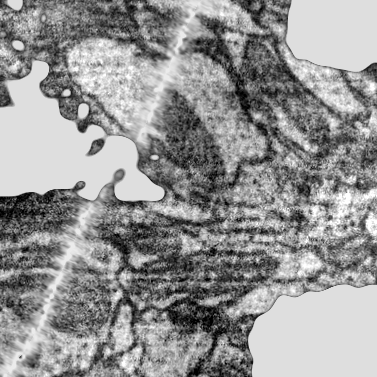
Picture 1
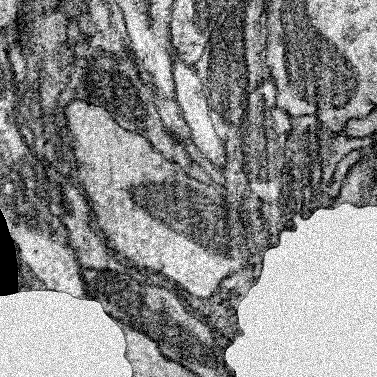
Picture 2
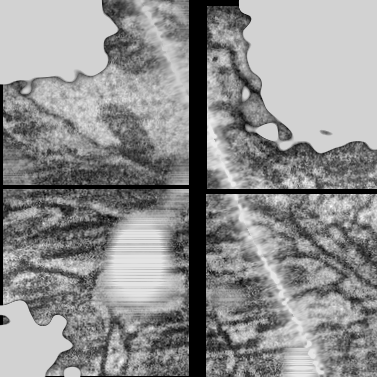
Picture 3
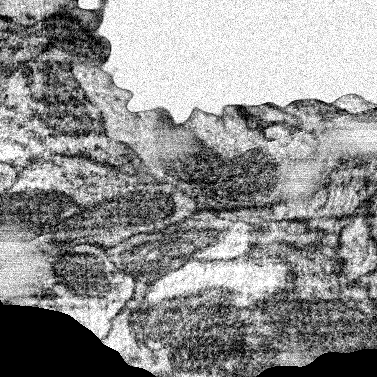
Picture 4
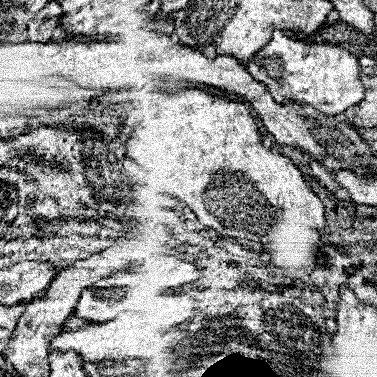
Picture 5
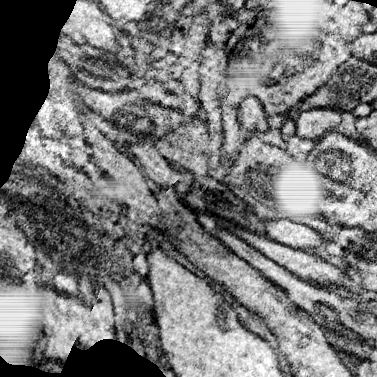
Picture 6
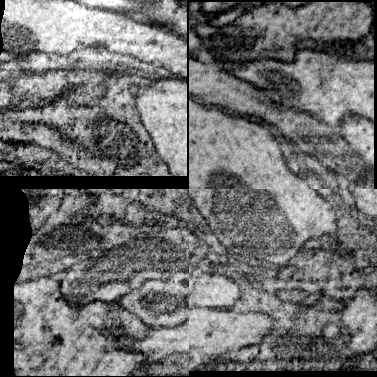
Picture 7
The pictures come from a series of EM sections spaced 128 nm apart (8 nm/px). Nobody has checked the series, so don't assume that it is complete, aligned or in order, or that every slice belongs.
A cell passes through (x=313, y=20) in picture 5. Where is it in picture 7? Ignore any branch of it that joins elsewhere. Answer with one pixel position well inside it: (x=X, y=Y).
(x=270, y=32)

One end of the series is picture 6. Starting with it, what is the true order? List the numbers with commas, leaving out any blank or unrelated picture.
6, 3, 1, 2, 4, 7, 5

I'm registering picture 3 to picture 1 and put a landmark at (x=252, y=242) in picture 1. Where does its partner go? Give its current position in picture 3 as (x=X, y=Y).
(x=250, y=275)

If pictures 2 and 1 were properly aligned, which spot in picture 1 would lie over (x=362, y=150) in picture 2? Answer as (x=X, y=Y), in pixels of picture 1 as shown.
(x=149, y=338)

